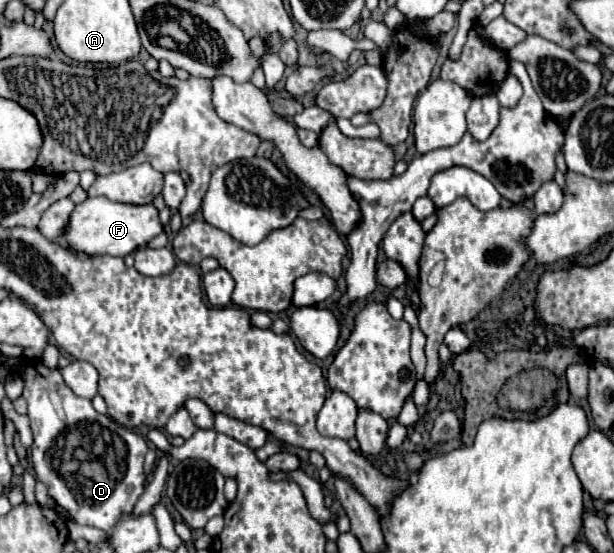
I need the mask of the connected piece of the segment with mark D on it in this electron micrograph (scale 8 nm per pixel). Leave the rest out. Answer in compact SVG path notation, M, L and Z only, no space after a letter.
M19 365L19 371L25 379L23 397L29 405L29 423L33 431L33 447L31 447L31 461L35 469L37 481L45 483L49 495L57 501L59 507L67 509L71 517L79 525L97 527L103 531L111 531L121 515L131 513L135 501L143 493L145 487L145 473L143 473L143 459L147 453L147 441L133 433L127 427L117 425L111 417L101 415L93 409L89 399L81 399L67 385L63 385L63 377L59 369L47 369L45 365Z

